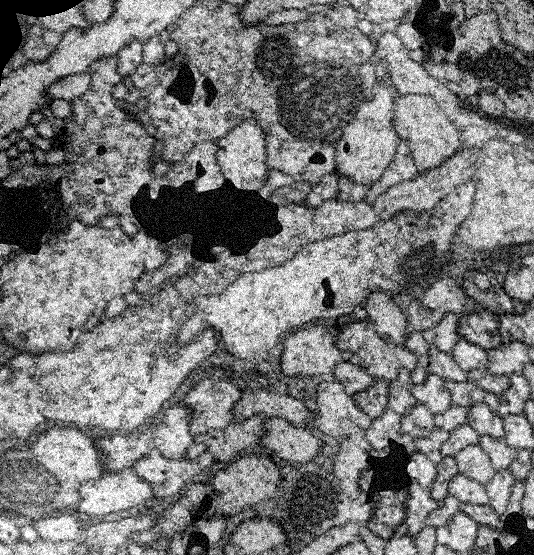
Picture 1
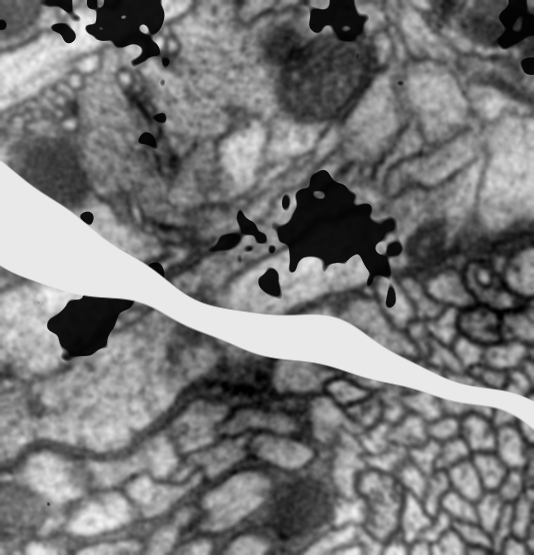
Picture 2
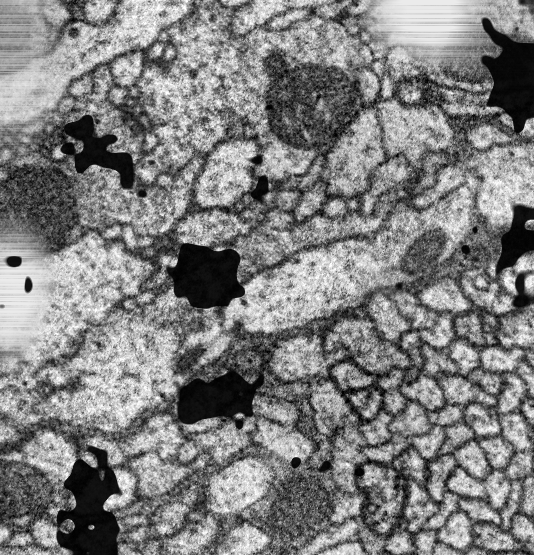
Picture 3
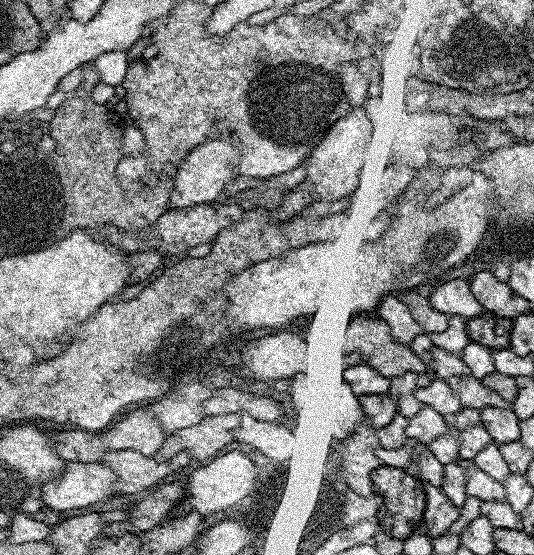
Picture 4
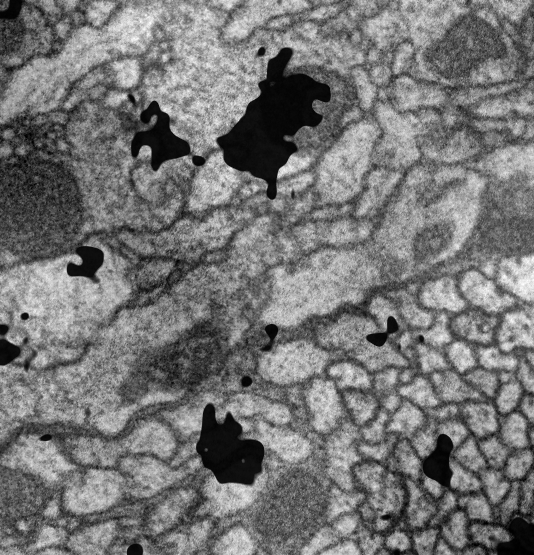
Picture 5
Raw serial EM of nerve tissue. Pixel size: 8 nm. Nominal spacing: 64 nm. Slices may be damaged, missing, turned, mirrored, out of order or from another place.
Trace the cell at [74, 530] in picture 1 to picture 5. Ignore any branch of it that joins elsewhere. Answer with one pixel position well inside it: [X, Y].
[48, 536]

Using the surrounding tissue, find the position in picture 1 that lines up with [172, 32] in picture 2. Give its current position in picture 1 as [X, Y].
[170, 37]

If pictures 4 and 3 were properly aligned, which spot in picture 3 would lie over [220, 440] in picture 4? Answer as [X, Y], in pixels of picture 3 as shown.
[235, 444]

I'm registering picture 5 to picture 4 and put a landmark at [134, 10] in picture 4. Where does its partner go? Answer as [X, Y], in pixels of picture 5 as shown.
[150, 14]

